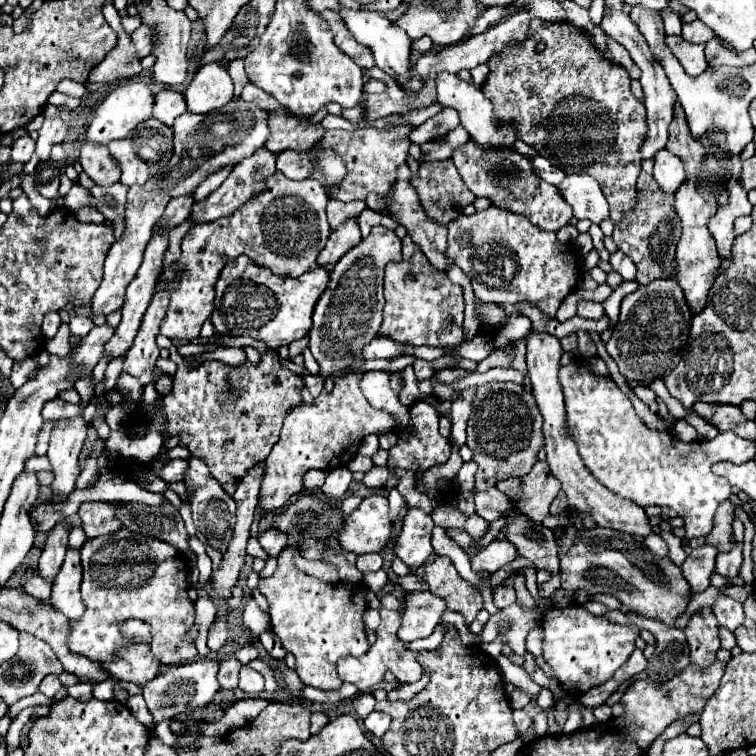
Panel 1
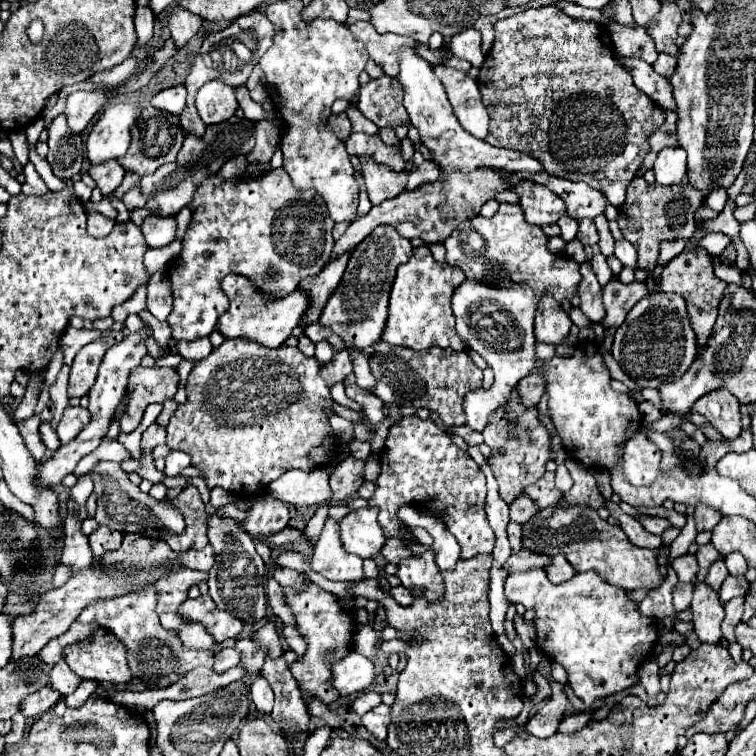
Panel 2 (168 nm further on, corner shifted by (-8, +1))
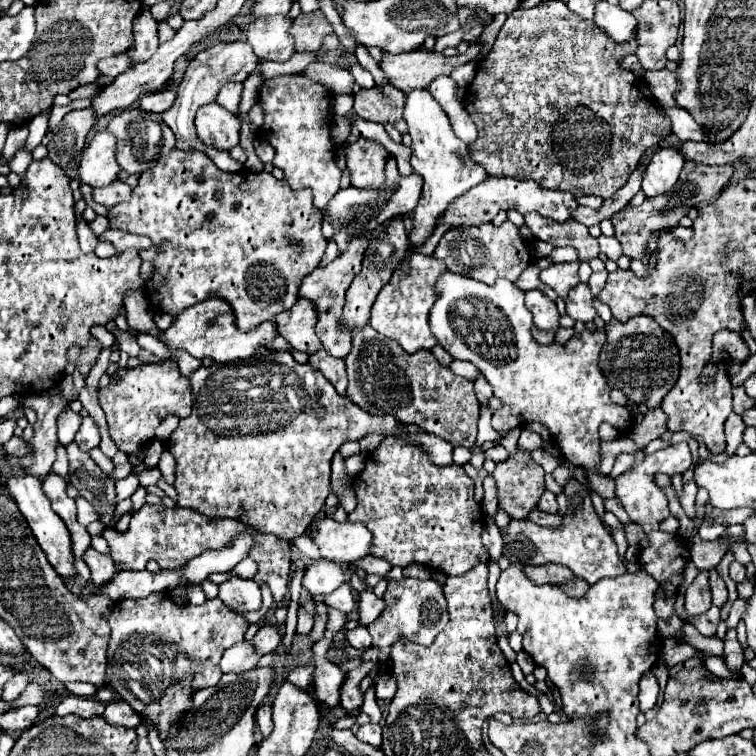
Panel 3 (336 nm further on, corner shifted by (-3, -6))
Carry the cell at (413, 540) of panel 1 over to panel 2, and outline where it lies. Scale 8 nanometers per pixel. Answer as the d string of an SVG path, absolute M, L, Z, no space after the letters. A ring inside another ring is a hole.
M432 551L400 561L396 577L406 589L412 591L414 597L424 597L428 603L436 603L444 597L444 583Z

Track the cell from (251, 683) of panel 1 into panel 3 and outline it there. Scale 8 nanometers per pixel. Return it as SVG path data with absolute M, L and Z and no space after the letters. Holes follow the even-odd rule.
M261 704L257 708L257 726L259 726L259 730L261 730L263 736L271 734L273 724L271 724L271 706L269 704Z

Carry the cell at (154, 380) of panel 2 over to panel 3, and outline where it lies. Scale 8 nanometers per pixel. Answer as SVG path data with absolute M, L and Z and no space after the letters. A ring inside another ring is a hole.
M167 360L157 364L141 364L137 368L121 368L117 376L121 376L121 382L111 382L107 388L99 390L99 404L107 416L109 434L121 452L141 452L155 436L155 428L165 420L167 414L173 412L179 414L179 418L191 414L189 378L179 374L175 362Z

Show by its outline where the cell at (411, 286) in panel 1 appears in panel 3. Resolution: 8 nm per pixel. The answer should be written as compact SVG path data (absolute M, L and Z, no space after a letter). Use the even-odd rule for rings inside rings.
M411 252L403 260L403 264L395 268L389 284L385 284L385 288L379 292L371 308L369 326L375 328L379 334L395 340L405 352L417 352L421 348L431 350L437 340L427 324L427 316L435 304L435 284L443 272L447 272L447 268L441 260Z

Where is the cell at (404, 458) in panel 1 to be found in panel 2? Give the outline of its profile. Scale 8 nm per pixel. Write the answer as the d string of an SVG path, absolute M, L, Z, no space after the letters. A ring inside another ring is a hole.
M410 415L410 417L402 417L400 423L390 427L384 451L380 453L380 475L378 475L374 485L376 485L376 491L368 499L368 507L378 507L380 509L378 523L384 531L384 537L398 537L406 545L416 541L412 531L400 521L398 509L402 505L418 505L418 507L424 507L430 513L434 513L434 517L438 517L446 525L446 529L456 537L456 541L462 547L460 559L472 559L480 553L492 553L496 537L494 537L494 531L490 529L486 513L484 513L484 503L486 503L484 475L478 469L478 465L474 463L474 459L466 451L458 449L452 443L452 439L442 429L438 429L432 421L420 421L418 417Z

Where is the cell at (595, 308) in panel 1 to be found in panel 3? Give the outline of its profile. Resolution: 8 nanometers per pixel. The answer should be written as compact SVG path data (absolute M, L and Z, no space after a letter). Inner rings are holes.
M583 282L577 284L577 286L569 292L565 304L567 304L567 314L569 314L573 320L591 322L591 320L597 318L597 310L593 308L593 294L591 294L589 286L583 284Z

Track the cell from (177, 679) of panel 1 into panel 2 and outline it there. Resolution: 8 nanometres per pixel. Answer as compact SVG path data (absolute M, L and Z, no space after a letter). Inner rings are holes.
M234 647L222 649L220 653L216 653L216 663L214 663L214 669L216 669L218 673L222 673L222 671L226 671L228 667L238 665L238 663L240 663L240 659L242 659L242 653L240 653L238 649L234 649Z

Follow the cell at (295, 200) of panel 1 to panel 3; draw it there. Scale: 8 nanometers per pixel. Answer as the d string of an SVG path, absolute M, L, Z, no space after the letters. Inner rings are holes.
M175 148L163 160L147 168L147 172L139 174L131 200L115 204L107 218L111 228L145 234L161 246L161 252L155 258L155 272L145 288L155 310L177 318L183 308L217 296L233 306L237 326L241 330L251 330L259 322L273 320L279 312L295 304L301 280L319 266L327 246L327 240L321 234L323 214L313 206L311 190L285 190L285 180L277 180L269 172L229 174L219 170L203 152L183 152Z

